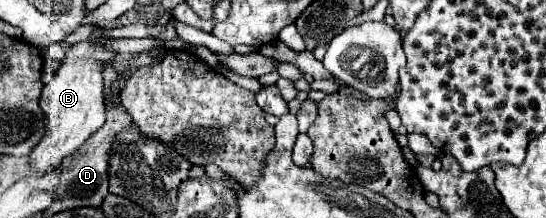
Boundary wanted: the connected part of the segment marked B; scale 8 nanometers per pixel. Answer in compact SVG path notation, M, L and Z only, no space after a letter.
M93 40L75 44L67 58L63 60L59 72L53 76L53 82L43 88L41 108L49 118L49 132L29 154L29 176L41 178L51 170L57 170L63 158L79 150L79 146L103 126L105 102L103 102L103 64L111 64L115 52L111 48L95 48Z

